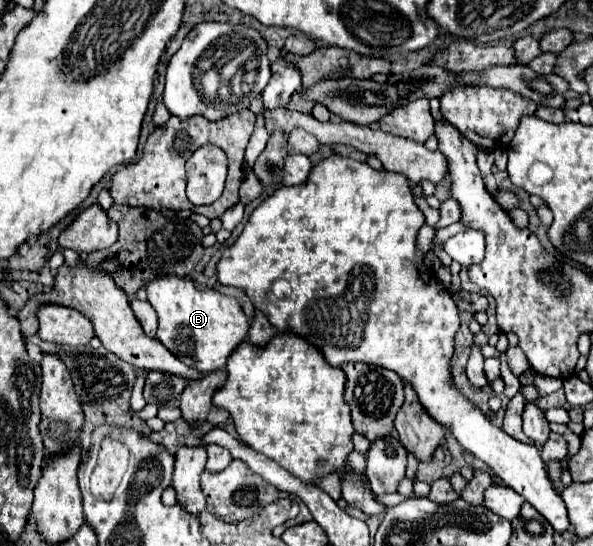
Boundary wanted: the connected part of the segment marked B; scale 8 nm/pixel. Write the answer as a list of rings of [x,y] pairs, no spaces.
[[[160,276],[146,286],[148,302],[158,316],[158,340],[186,366],[204,374],[226,368],[228,356],[248,338],[250,322],[240,304],[216,290],[198,290],[194,280]]]

